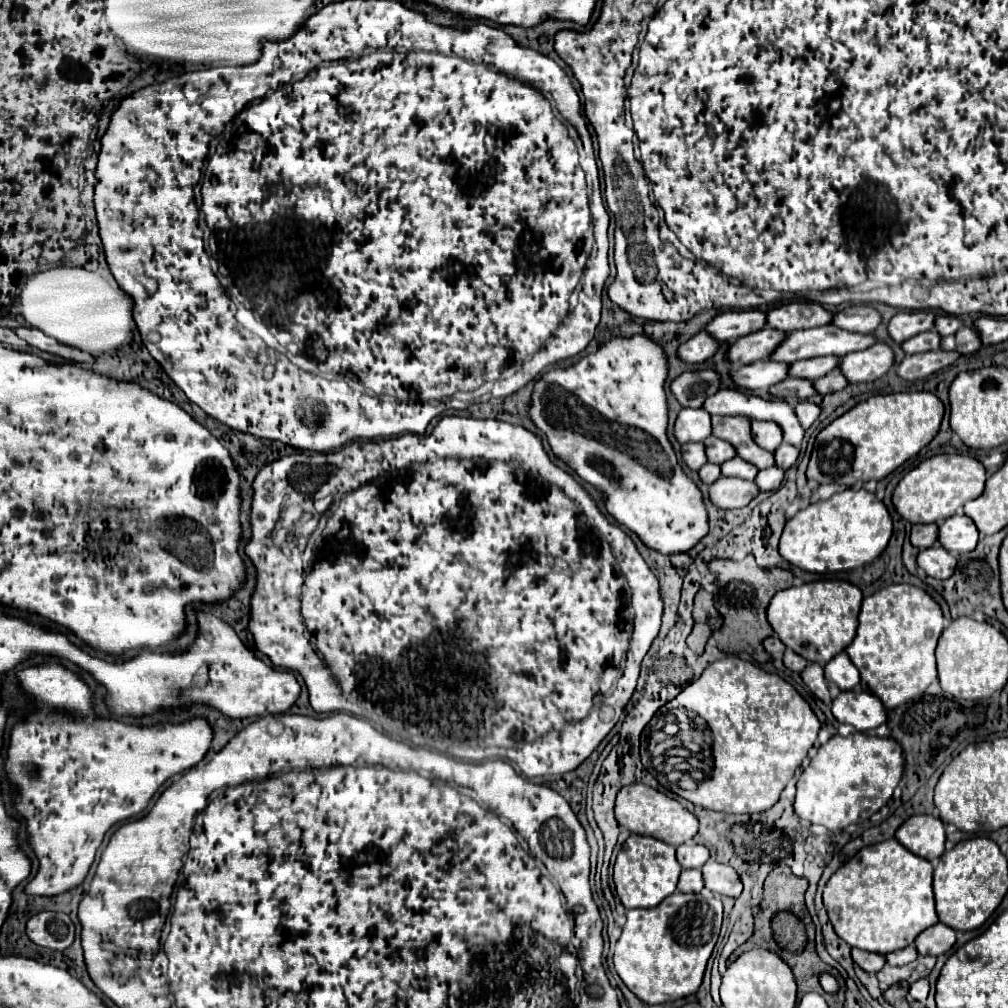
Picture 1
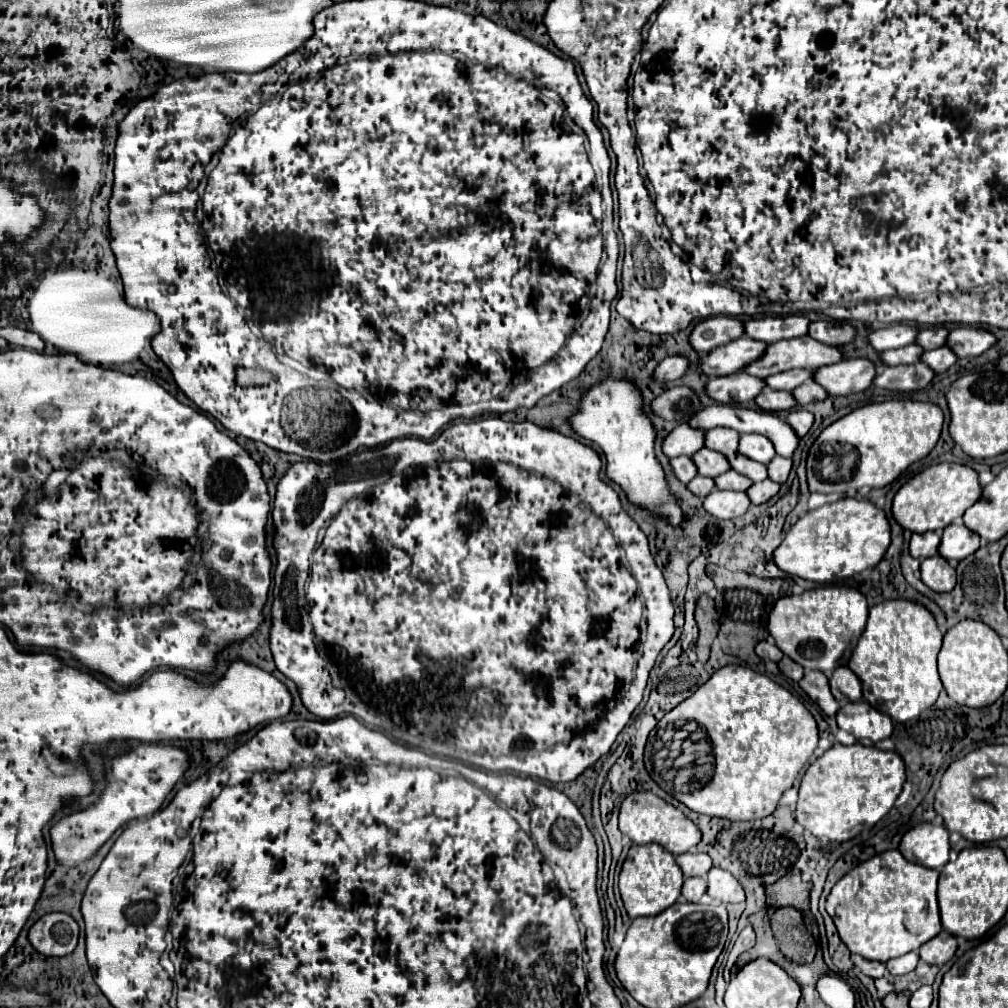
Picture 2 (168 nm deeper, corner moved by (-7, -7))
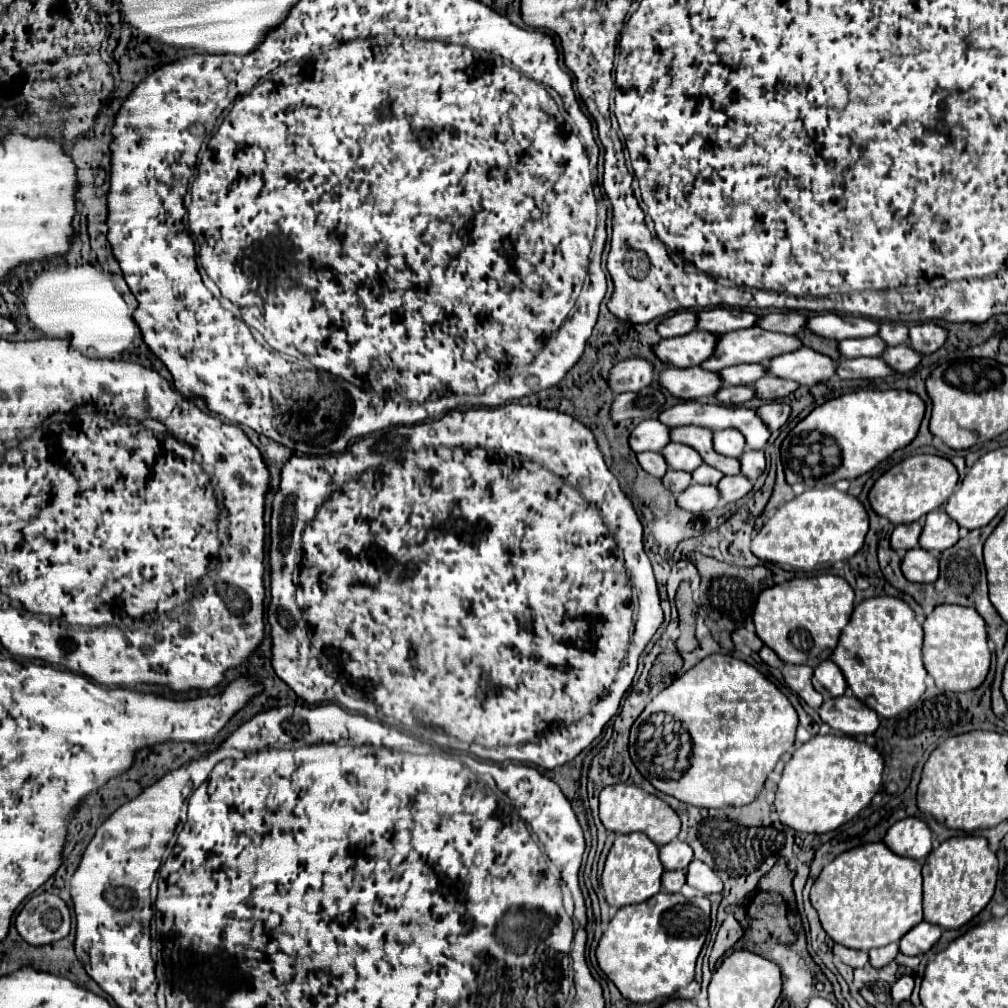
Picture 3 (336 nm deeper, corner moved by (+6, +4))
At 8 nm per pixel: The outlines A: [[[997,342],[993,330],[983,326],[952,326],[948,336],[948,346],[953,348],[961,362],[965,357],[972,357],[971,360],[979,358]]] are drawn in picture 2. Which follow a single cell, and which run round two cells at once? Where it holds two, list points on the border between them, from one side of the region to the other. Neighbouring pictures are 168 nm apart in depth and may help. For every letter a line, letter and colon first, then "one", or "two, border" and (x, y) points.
A: one

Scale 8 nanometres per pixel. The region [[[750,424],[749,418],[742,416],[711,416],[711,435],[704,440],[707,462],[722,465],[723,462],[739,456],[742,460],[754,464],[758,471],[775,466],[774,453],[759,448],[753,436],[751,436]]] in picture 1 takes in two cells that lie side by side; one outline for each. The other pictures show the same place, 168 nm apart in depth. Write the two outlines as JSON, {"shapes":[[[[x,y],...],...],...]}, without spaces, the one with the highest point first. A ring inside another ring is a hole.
{"shapes":[[[[711,416],[711,435],[734,447],[736,456],[754,464],[758,471],[775,466],[774,453],[759,448],[750,433],[751,421],[742,416]]],[[[712,435],[704,440],[704,449],[707,462],[712,464],[722,465],[723,462],[727,462],[736,456],[734,447]]]]}

